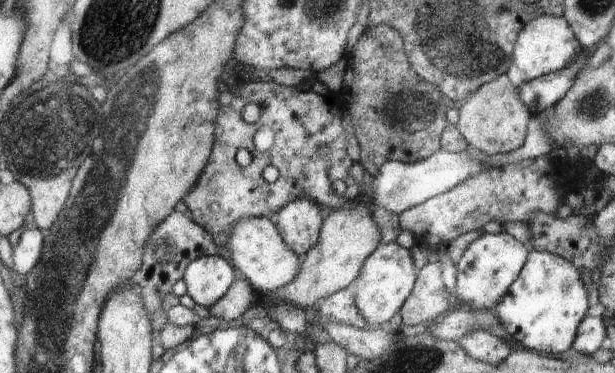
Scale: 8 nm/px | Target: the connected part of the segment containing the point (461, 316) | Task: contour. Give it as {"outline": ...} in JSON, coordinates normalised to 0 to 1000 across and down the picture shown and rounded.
{"outline":[[[746,820],[698,882],[701,895],[714,912],[737,912],[746,920],[758,893],[769,890],[769,885],[789,885],[820,912],[833,933],[844,930],[841,912],[818,879],[808,847],[795,834],[769,834]]]}

